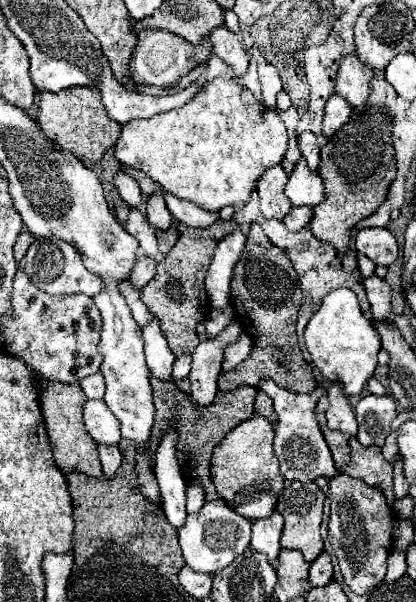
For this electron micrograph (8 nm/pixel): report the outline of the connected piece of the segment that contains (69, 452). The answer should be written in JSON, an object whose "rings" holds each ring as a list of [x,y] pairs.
{"rings":[[[40,379],[40,383],[42,383],[40,407],[42,407],[42,415],[44,415],[44,423],[46,423],[46,431],[48,431],[56,465],[66,473],[72,469],[78,469],[90,477],[102,475],[96,441],[84,429],[84,421],[82,421],[82,407],[86,403],[84,391],[78,385],[68,385],[68,383],[58,383],[58,381],[48,381],[48,379]]]}

